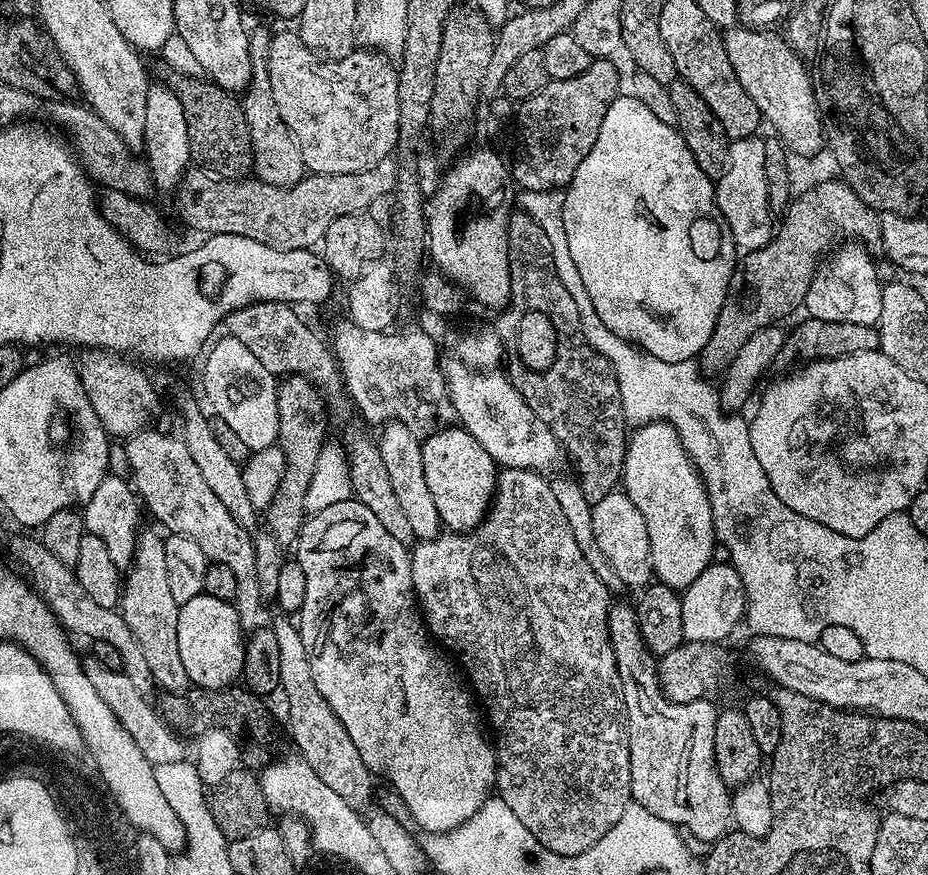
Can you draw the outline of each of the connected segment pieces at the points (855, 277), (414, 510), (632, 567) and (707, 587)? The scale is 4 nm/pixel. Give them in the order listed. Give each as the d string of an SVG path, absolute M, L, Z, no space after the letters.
M844 243L817 267L803 307L808 308L807 315L814 320L875 325L882 314L882 279L876 273L876 264L868 253L871 251L863 243Z
M389 420L379 429L379 432L378 443L382 462L386 462L386 471L390 474L390 482L394 485L394 494L397 495L398 502L402 502L402 510L410 521L413 537L417 541L436 539L441 535L442 525L438 506L434 506L434 497L426 486L426 470L422 468L420 449L421 437L396 420Z
M623 490L612 491L600 502L592 505L594 518L594 538L598 547L610 562L610 570L622 578L625 589L643 590L653 579L652 563L650 562L650 534L646 534L646 518L638 506Z
M713 562L708 565L690 586L683 589L680 601L682 602L682 630L685 640L694 642L727 641L727 636L742 624L745 619L745 597L742 578L728 562Z

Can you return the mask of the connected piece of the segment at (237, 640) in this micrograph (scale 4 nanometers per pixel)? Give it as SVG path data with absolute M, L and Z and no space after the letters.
M201 594L198 598L190 598L190 602L180 605L180 613L178 614L178 655L182 658L182 666L188 675L189 685L200 687L200 690L228 690L235 680L241 679L244 671L244 646L246 643L245 633L240 633L240 616L236 613L237 605L235 603L223 600L222 598L210 598L209 596Z

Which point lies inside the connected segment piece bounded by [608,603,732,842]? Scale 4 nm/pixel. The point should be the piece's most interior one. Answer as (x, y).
(673, 773)

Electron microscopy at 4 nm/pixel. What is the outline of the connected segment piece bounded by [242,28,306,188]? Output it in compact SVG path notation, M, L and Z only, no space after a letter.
M256 28L247 33L250 46L250 62L252 63L252 81L242 93L242 103L246 114L246 126L250 126L250 142L252 143L252 167L259 179L268 184L277 184L283 188L296 184L306 175L304 159L300 147L292 131L282 122L282 114L278 114L278 106L274 102L274 90L270 90L270 74L268 73L268 55L273 33L264 28Z

